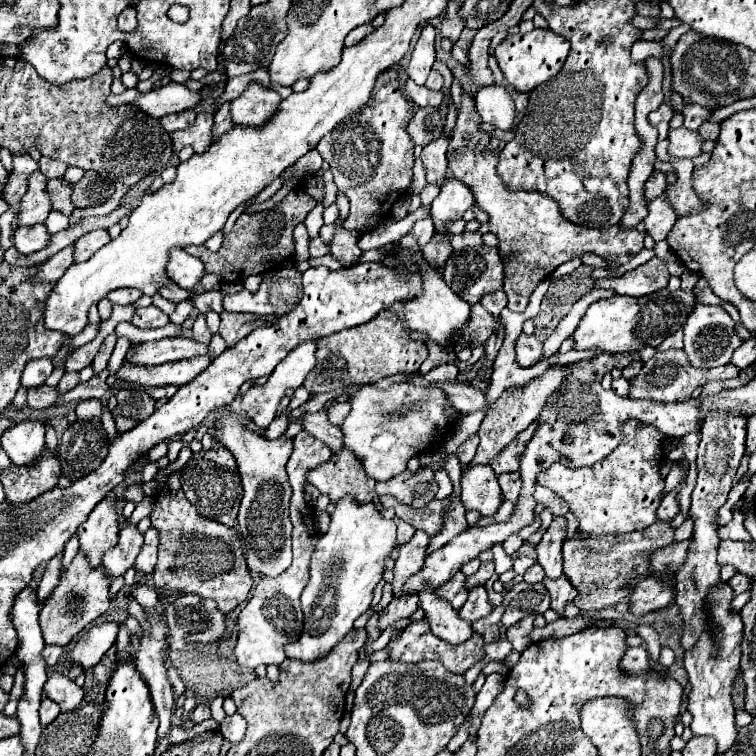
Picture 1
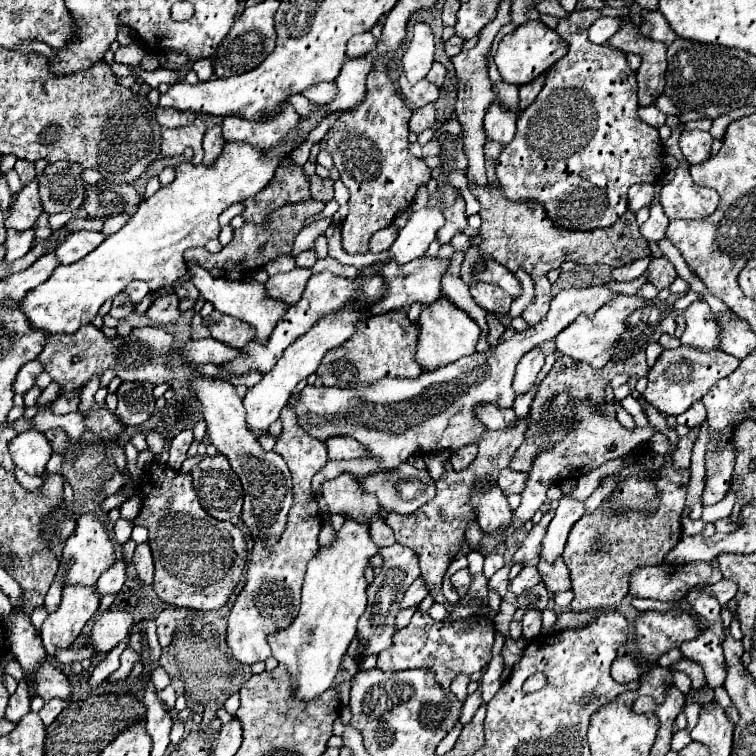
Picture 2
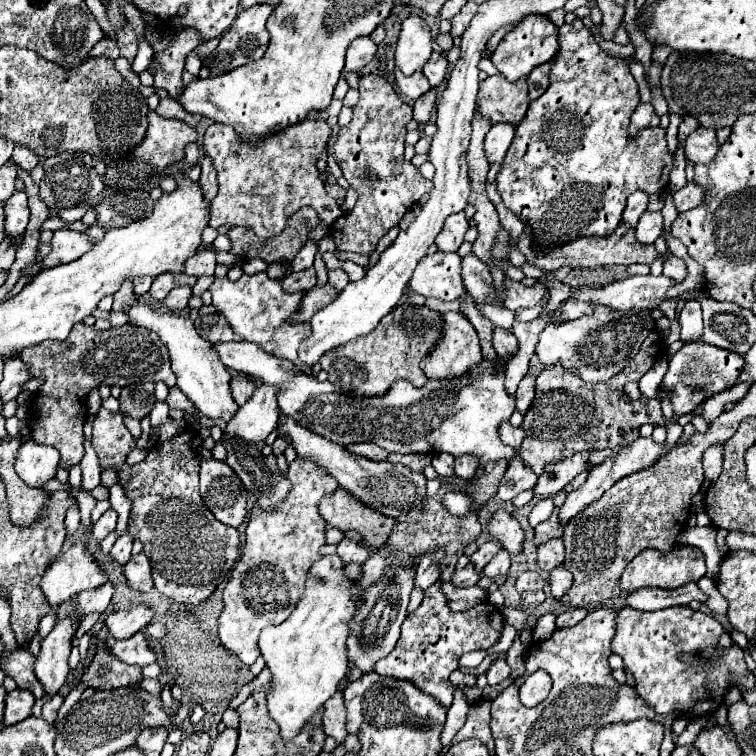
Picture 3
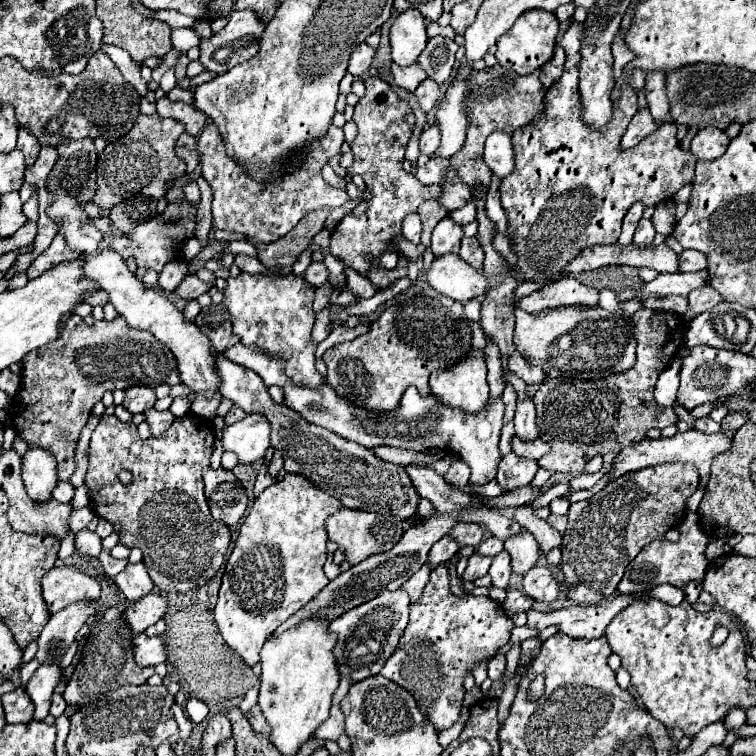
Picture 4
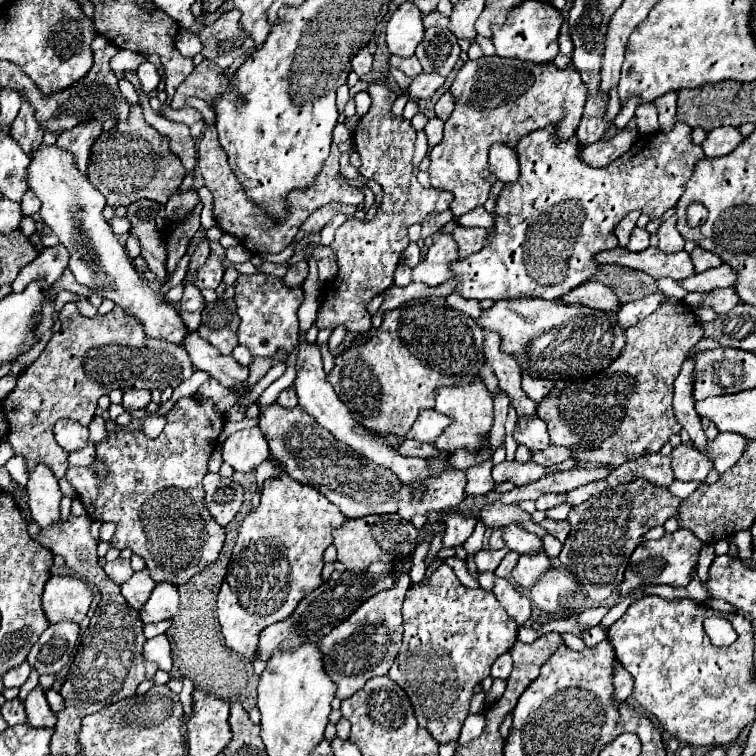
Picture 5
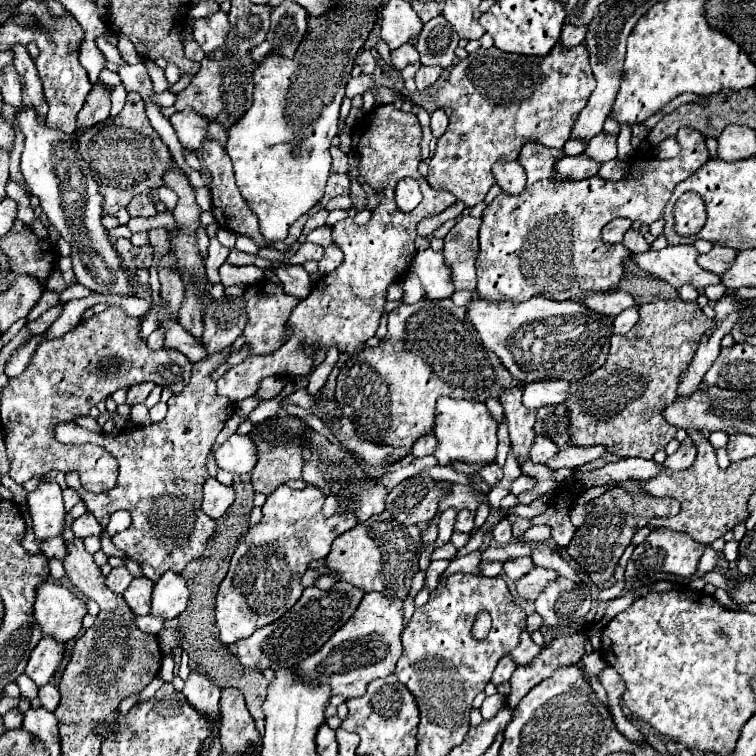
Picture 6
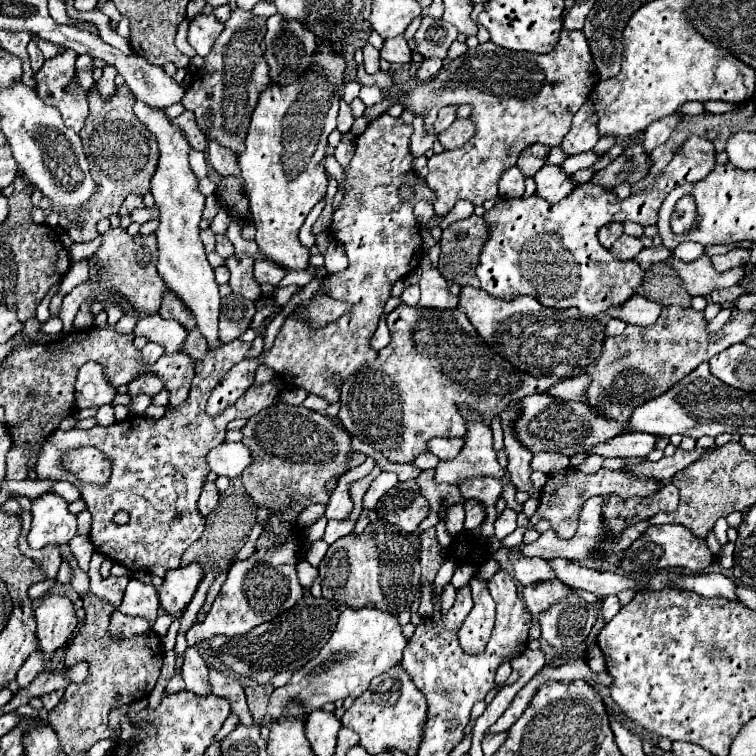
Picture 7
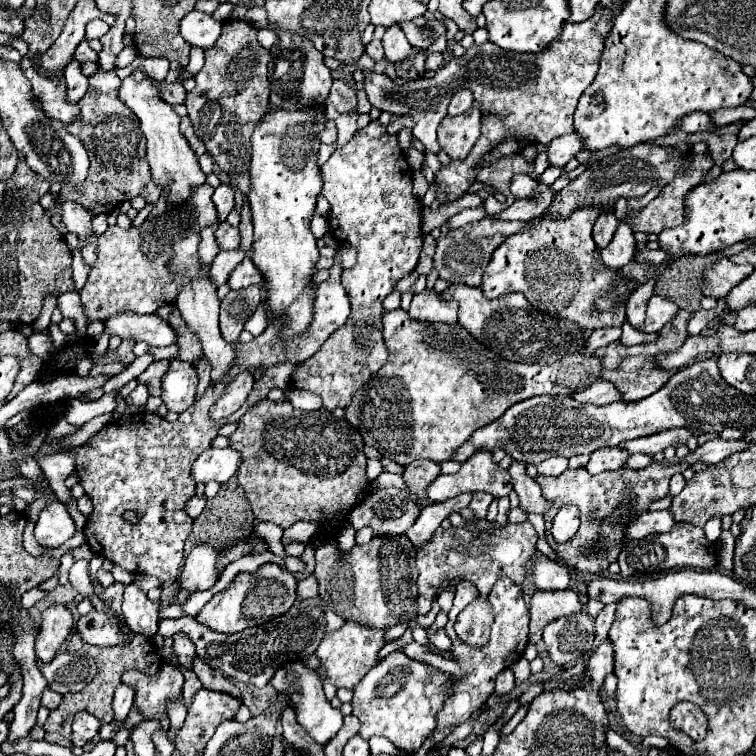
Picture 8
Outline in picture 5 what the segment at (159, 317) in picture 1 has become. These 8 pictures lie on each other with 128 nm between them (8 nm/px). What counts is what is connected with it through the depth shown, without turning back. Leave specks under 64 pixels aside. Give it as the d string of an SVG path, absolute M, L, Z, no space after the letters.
M210 242L210 248L212 248L210 260L196 272L196 278L194 278L194 286L198 290L204 290L204 288L214 290L222 282L222 274L224 274L222 258L226 256L226 252L222 250L222 246L218 242Z

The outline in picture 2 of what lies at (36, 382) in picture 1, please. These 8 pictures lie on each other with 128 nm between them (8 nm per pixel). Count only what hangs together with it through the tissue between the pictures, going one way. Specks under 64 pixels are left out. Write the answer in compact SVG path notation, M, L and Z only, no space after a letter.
M36 360L36 362L28 362L28 364L24 364L24 366L20 368L18 376L16 376L14 392L18 392L18 394L28 392L28 390L34 386L36 378L38 378L42 372L44 372L44 366L42 366L38 360Z

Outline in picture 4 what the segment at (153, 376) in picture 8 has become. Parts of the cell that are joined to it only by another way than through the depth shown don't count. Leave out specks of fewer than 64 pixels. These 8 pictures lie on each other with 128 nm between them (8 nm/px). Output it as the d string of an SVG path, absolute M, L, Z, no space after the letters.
M132 386L132 388L126 388L126 396L124 396L124 402L122 406L132 412L132 414L138 414L138 412L146 412L154 406L156 402L156 394L152 388L148 386Z

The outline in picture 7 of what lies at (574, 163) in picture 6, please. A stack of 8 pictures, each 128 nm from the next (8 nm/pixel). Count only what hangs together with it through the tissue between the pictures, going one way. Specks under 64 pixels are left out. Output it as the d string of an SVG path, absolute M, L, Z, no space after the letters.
M552 164L542 166L542 170L538 170L534 180L536 180L536 194L540 194L550 204L560 202L574 188L570 176L560 166L552 166Z

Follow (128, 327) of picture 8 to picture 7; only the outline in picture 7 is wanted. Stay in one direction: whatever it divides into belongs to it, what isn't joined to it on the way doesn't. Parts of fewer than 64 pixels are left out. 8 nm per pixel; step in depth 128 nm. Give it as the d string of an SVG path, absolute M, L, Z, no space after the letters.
M158 314L140 318L134 334L136 336L148 336L150 342L162 344L166 354L178 352L186 340L186 330L182 328L182 324L178 324L176 320L164 320Z

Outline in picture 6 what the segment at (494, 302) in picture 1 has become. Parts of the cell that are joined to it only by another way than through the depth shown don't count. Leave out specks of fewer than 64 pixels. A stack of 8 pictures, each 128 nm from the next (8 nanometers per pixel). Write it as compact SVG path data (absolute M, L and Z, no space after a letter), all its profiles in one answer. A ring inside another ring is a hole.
M462 216L460 222L444 238L444 258L452 268L454 290L474 290L476 270L472 264L478 258L478 228L482 220ZM408 272L406 274L406 280L403 281L403 296L401 301L403 304L415 304L418 300L426 298L426 292L418 280L416 274Z

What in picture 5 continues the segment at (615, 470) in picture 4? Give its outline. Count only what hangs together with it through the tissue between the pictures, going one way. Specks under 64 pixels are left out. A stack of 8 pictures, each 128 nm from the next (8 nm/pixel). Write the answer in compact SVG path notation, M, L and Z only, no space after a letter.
M720 432L714 440L708 440L702 454L708 460L712 460L714 468L718 472L726 472L742 456L746 442L748 440L744 436L740 436L740 434L736 434L736 432Z

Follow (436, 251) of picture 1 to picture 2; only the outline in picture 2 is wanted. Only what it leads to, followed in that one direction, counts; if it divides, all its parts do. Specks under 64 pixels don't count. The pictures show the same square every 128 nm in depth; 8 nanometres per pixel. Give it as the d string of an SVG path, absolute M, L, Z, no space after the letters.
M454 252L454 254L452 254L450 264L448 264L448 268L446 268L444 276L442 276L442 292L444 292L458 308L464 308L464 312L468 312L468 314L476 320L476 324L480 326L482 334L480 334L480 338L478 338L478 342L476 342L476 352L482 353L490 348L490 344L488 344L488 340L486 340L486 334L488 334L486 310L480 308L480 306L474 302L468 286L460 280L460 264L462 264L462 258L464 258L462 252Z

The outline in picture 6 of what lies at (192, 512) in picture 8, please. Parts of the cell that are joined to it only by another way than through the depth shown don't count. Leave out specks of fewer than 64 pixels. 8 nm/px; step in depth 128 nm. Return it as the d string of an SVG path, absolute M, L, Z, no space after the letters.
M208 476L204 482L204 500L202 500L202 510L218 520L226 514L226 510L232 506L234 502L234 488L232 486L224 486L220 484L216 478Z

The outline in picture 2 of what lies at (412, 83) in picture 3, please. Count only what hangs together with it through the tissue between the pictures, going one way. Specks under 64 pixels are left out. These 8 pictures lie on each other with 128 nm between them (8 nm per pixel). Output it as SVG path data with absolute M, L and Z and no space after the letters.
M400 76L400 92L404 96L404 100L412 106L412 108L420 108L426 104L434 104L440 96L440 90L434 84L428 84L428 80L420 80L416 84L410 84L406 80L406 76Z

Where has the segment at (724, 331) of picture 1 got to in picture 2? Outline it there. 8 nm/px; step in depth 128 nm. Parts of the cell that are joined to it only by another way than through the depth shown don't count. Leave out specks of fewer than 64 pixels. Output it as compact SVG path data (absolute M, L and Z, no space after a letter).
M692 302L686 312L686 330L680 338L682 344L692 346L698 352L708 352L720 348L720 334L722 324L716 320L716 314L712 314L710 306L706 302Z

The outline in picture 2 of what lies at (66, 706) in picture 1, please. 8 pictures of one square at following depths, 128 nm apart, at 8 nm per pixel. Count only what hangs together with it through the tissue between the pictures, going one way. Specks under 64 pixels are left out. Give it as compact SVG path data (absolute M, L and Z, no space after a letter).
M44 662L36 670L36 680L34 680L38 696L42 696L46 702L52 698L60 700L70 700L72 698L72 686L66 674L52 662Z

